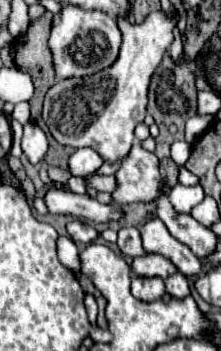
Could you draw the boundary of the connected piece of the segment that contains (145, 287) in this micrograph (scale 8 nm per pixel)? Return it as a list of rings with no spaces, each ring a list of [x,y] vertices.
[[[133,276],[131,280],[131,294],[143,302],[159,300],[165,294],[165,284],[161,278],[143,278]]]

